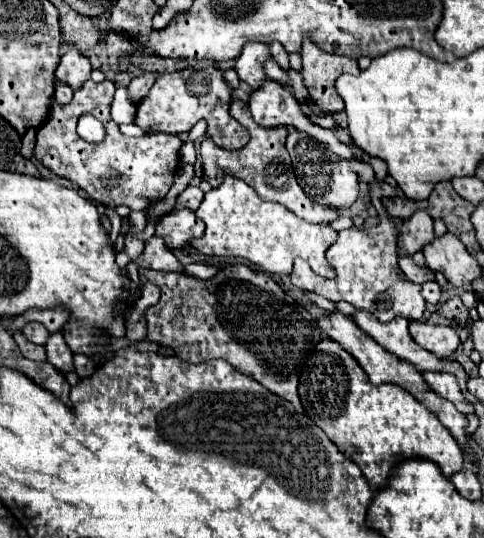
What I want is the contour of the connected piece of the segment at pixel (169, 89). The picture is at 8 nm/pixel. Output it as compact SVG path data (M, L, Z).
M212 65L206 69L194 67L194 81L184 81L180 73L166 73L160 75L144 103L138 105L138 113L134 123L144 129L144 133L168 133L168 135L180 135L188 133L196 121L204 119L208 123L206 135L222 149L234 151L238 147L244 147L250 139L248 131L228 113L230 101L232 101L232 87L226 83L224 73Z

